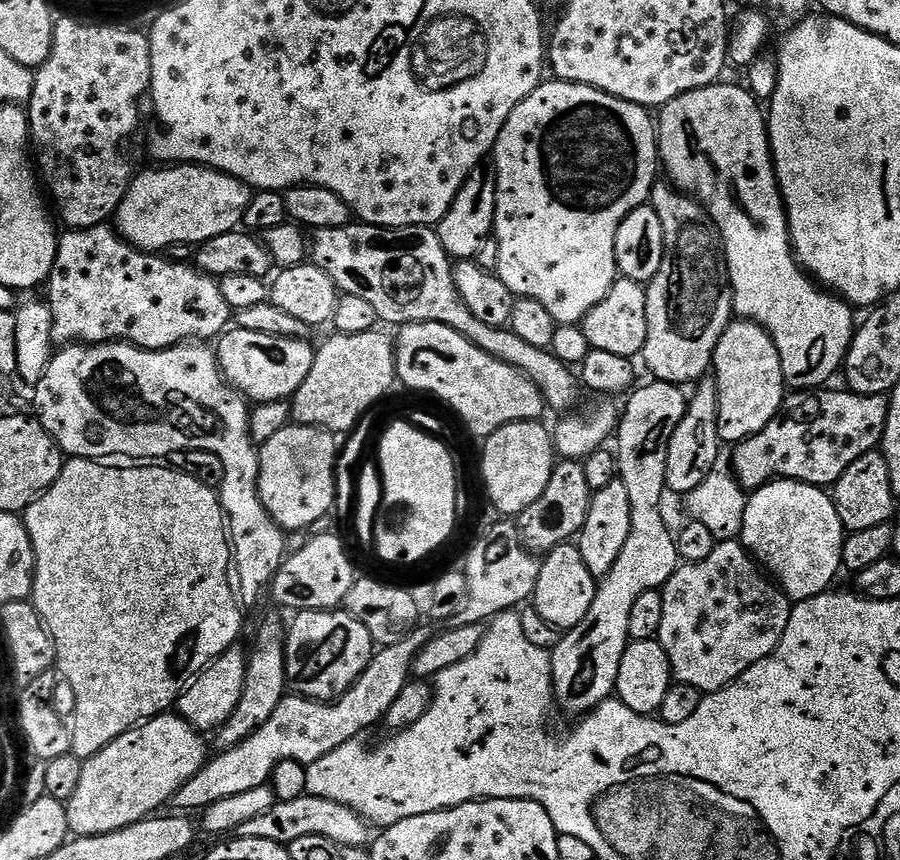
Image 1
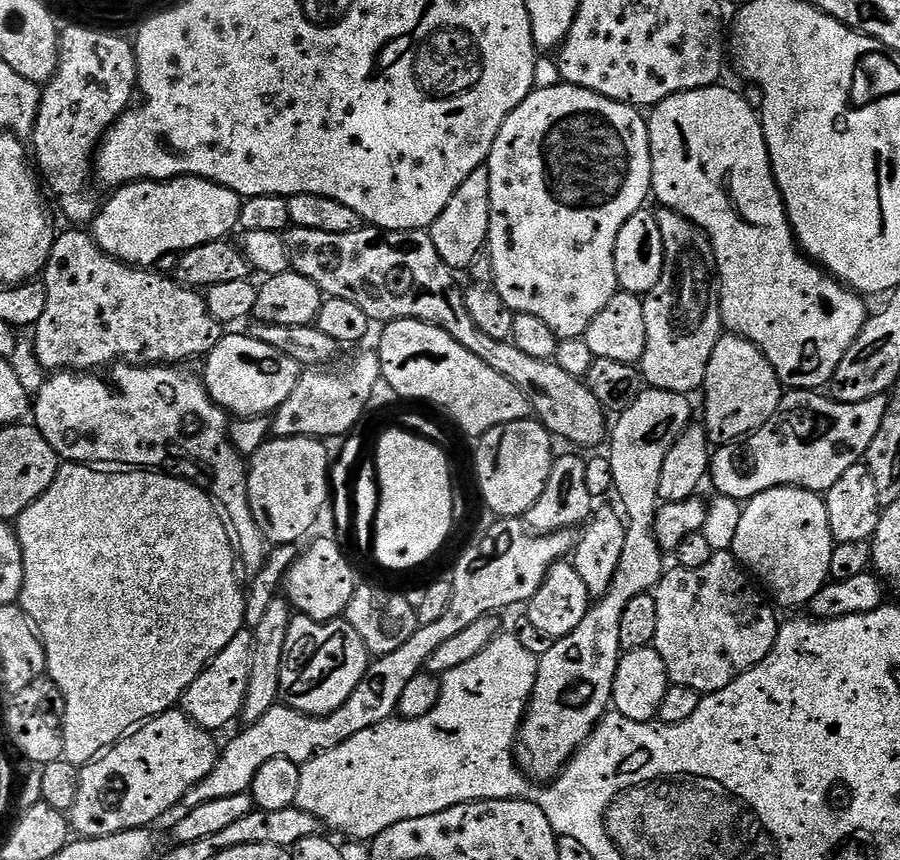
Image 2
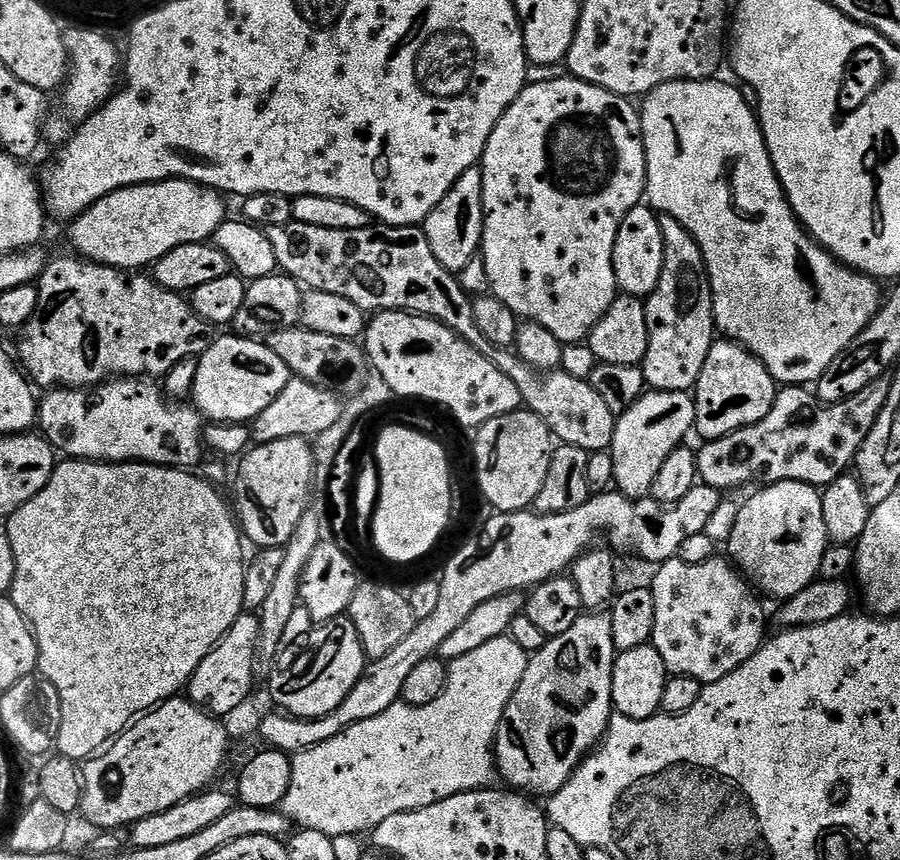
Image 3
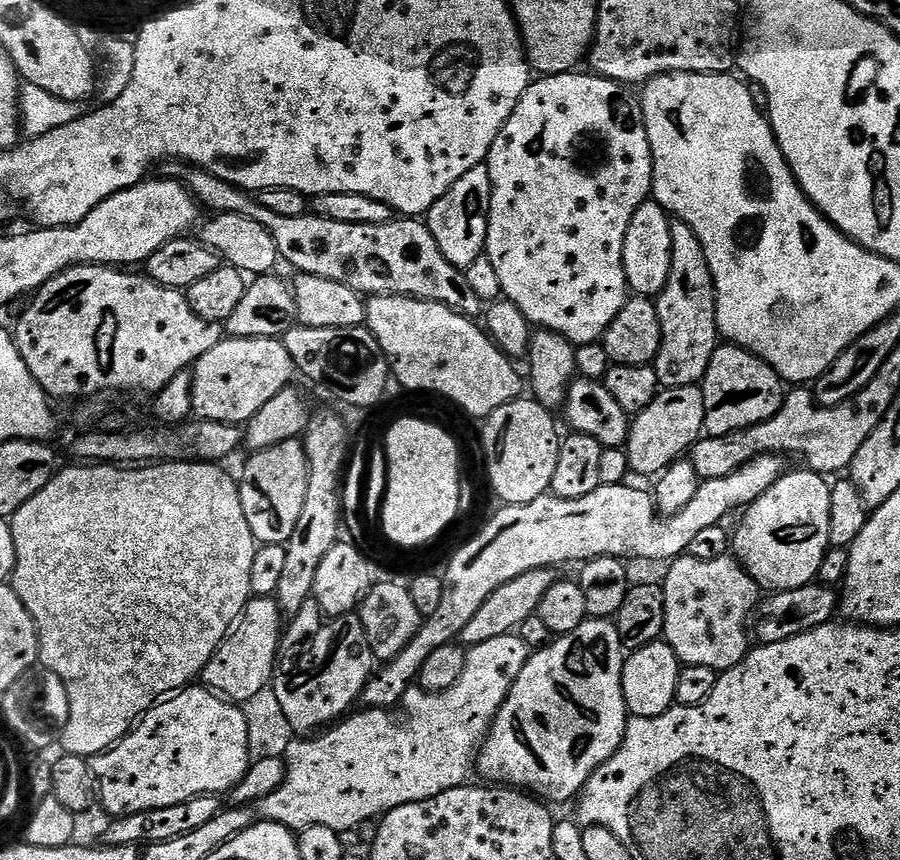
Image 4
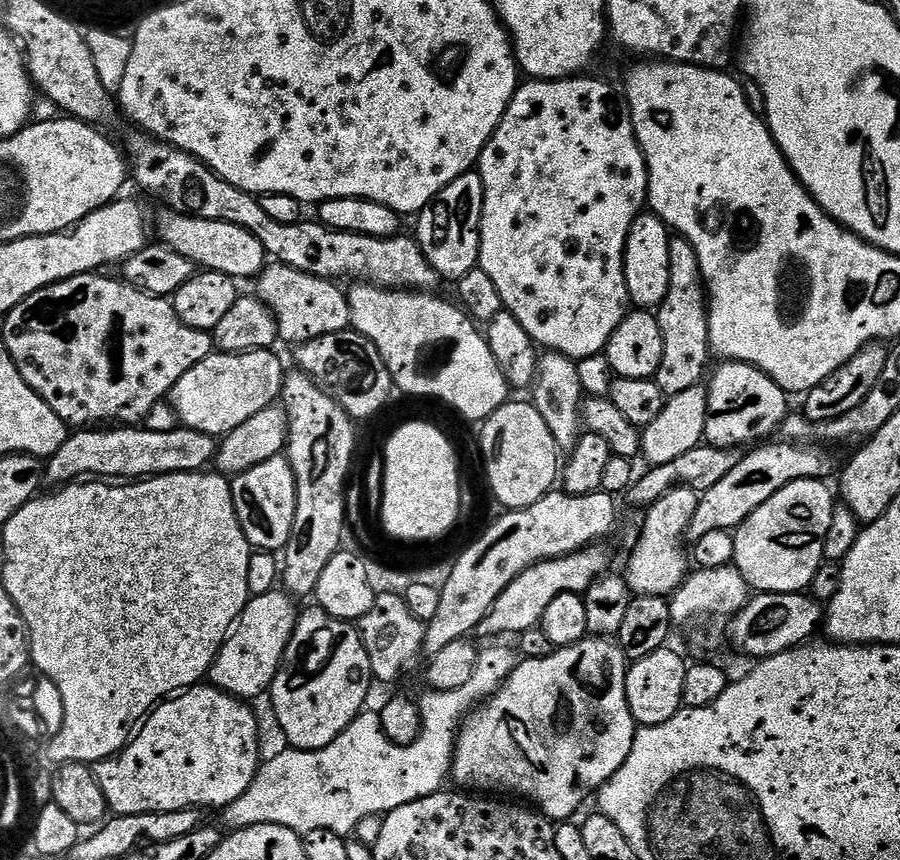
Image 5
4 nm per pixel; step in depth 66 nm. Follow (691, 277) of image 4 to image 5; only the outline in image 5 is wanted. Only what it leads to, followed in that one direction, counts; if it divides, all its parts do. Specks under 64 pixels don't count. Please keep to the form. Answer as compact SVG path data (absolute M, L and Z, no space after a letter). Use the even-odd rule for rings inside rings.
M683 238L672 240L670 246L670 290L658 309L662 330L662 362L654 381L665 397L683 392L691 393L692 387L703 381L704 367L710 361L708 349L708 294L700 263L690 242Z

